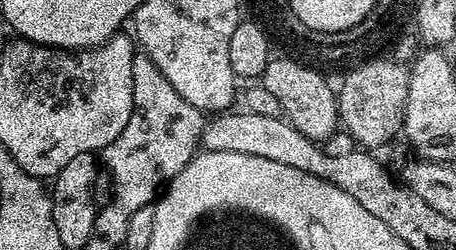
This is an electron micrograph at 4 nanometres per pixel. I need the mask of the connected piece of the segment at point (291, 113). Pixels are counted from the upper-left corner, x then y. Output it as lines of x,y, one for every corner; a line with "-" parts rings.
283,58
271,63
271,67
267,67
261,74
259,81
267,87
267,91
271,91
271,95
275,95
275,99
279,99
282,114
295,128
303,131
303,135
311,140
325,143
339,129
338,94
321,73
324,72
320,68

